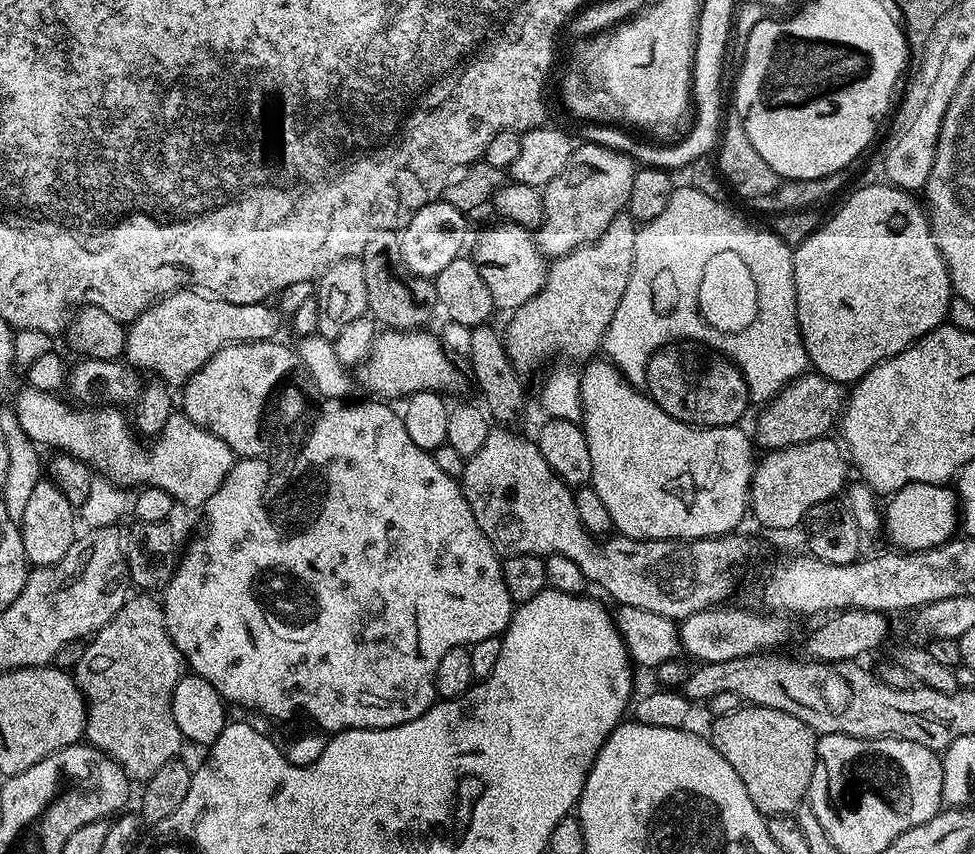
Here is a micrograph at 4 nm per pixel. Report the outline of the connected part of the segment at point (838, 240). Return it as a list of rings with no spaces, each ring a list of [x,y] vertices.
[[[887,182],[880,184],[868,184],[860,188],[844,206],[817,232],[812,232],[800,245],[795,245],[792,253],[792,265],[794,266],[794,290],[796,291],[796,313],[800,323],[800,341],[806,346],[808,363],[819,375],[825,376],[841,386],[851,386],[857,380],[861,380],[874,366],[878,366],[883,360],[889,360],[898,355],[910,345],[921,340],[926,334],[930,334],[935,328],[945,323],[948,315],[948,304],[952,301],[952,283],[948,277],[948,267],[942,258],[942,254],[936,245],[936,239],[932,236],[932,225],[923,207],[916,208],[916,196],[904,191],[903,188],[894,188]]]

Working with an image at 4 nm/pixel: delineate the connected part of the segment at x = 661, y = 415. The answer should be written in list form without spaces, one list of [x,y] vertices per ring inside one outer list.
[[[601,358],[601,360],[593,359],[591,362],[583,365],[584,372],[579,373],[580,377],[580,406],[582,409],[582,427],[584,429],[584,437],[586,438],[586,446],[590,446],[590,464],[592,466],[592,479],[590,481],[591,487],[596,489],[598,497],[602,500],[603,506],[606,506],[606,510],[609,511],[609,516],[612,519],[612,528],[621,536],[628,536],[631,540],[705,540],[708,536],[726,536],[733,533],[740,523],[743,522],[744,516],[746,520],[746,513],[749,511],[747,503],[747,488],[751,483],[752,470],[754,467],[754,456],[752,460],[752,448],[754,449],[753,441],[746,433],[740,429],[740,426],[729,426],[726,428],[702,428],[699,426],[693,426],[691,424],[683,424],[678,418],[674,418],[670,414],[666,414],[666,410],[659,408],[651,396],[645,394],[637,385],[629,384],[627,378],[625,378],[623,372],[616,367],[615,364],[609,362],[607,359]]]

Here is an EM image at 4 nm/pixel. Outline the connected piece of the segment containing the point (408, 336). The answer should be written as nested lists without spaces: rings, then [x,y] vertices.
[[[384,330],[377,335],[372,348],[368,351],[368,358],[359,369],[360,380],[368,392],[373,392],[373,397],[383,398],[388,402],[396,402],[401,398],[413,396],[416,392],[439,392],[449,394],[460,384],[460,372],[452,365],[452,360],[447,356],[445,345],[439,335],[431,336],[425,330]]]

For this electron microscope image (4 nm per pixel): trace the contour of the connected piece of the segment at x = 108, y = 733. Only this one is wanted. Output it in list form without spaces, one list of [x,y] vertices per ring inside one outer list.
[[[132,594],[124,601],[122,610],[105,628],[100,629],[87,641],[88,649],[80,656],[80,665],[74,668],[76,683],[84,691],[88,702],[87,743],[107,752],[124,767],[124,773],[133,781],[147,782],[166,762],[181,755],[182,737],[178,722],[174,722],[172,699],[178,682],[186,674],[184,655],[174,646],[166,630],[164,609],[161,601],[152,594]]]

